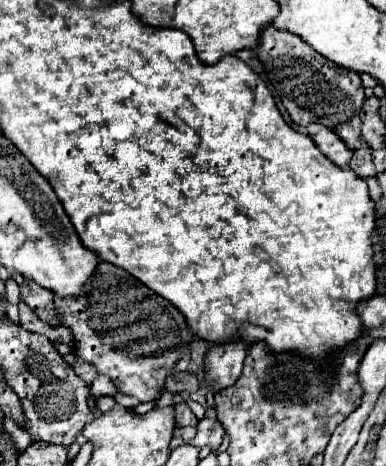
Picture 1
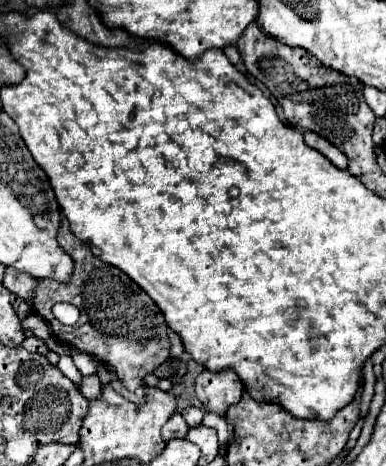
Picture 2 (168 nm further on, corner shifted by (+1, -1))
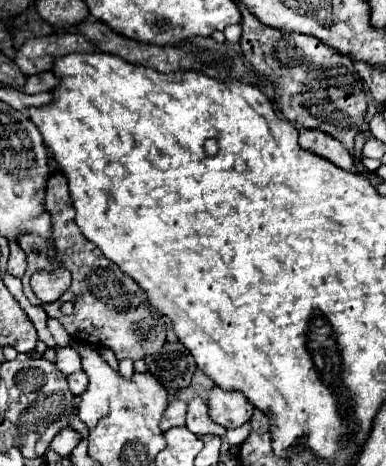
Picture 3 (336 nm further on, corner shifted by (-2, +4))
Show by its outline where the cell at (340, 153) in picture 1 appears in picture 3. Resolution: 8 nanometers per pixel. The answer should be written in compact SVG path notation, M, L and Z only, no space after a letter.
M304 130L300 134L300 146L322 156L322 158L326 158L326 160L330 160L330 162L334 162L342 170L350 170L350 172L354 170L352 156L330 134L324 134L320 130Z

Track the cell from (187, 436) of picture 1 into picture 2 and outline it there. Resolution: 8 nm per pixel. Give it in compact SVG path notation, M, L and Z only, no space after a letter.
M175 411L171 417L169 417L169 421L163 425L163 429L161 429L161 437L163 437L163 441L167 441L167 439L173 439L173 437L185 437L187 435L187 431L189 431L189 425L185 423L185 419Z

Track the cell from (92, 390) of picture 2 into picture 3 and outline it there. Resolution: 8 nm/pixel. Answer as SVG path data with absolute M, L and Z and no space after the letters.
M76 372L76 374L70 374L68 376L68 384L70 384L70 390L72 390L72 394L82 394L86 388L88 388L88 376L86 376L86 372Z

